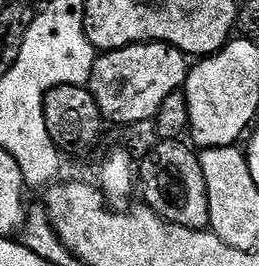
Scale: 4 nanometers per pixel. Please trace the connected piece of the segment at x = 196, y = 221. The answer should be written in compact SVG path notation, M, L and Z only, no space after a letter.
M161 140L142 158L141 194L142 190L145 205L171 225L190 230L207 230L210 227L205 172L201 172L199 154L186 141Z

